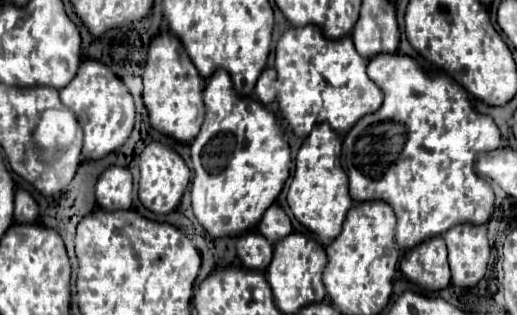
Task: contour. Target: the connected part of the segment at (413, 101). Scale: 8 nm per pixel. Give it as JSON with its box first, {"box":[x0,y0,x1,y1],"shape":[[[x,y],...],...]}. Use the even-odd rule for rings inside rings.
{"box":[342,53,500,249],"shape":[[[378,53],[368,61],[368,77],[382,89],[384,103],[376,113],[364,115],[342,139],[342,165],[350,179],[352,199],[388,201],[398,217],[396,241],[402,249],[412,249],[458,223],[486,223],[494,209],[494,191],[476,175],[474,159],[482,151],[500,147],[500,131],[492,117],[480,115],[470,105],[466,89],[444,71],[424,71],[410,55]]]}

